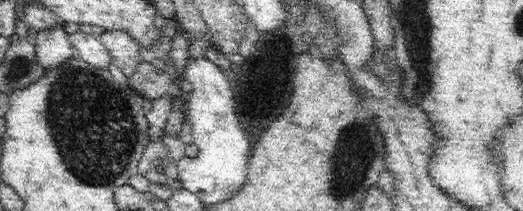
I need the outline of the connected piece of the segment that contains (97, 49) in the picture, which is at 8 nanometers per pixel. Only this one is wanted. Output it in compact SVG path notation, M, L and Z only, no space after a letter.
M78 31L68 35L68 40L78 60L104 72L112 68L112 59L99 36Z

